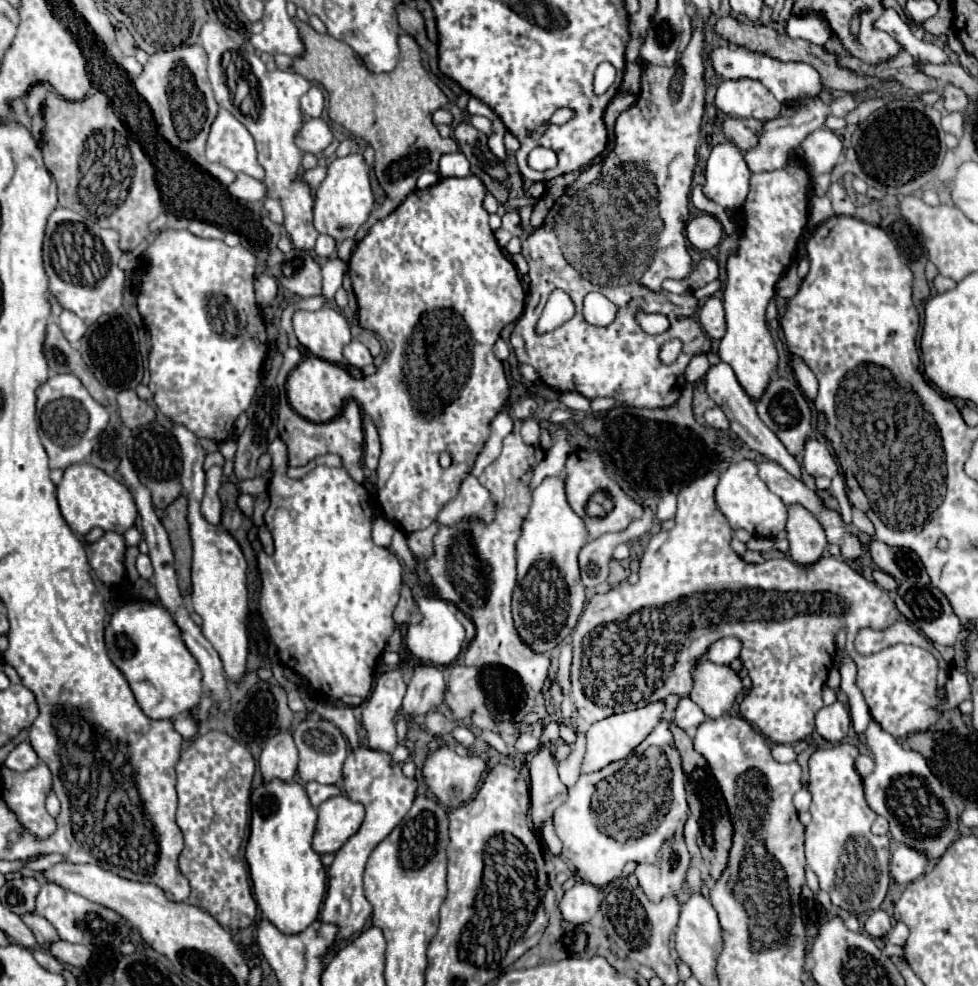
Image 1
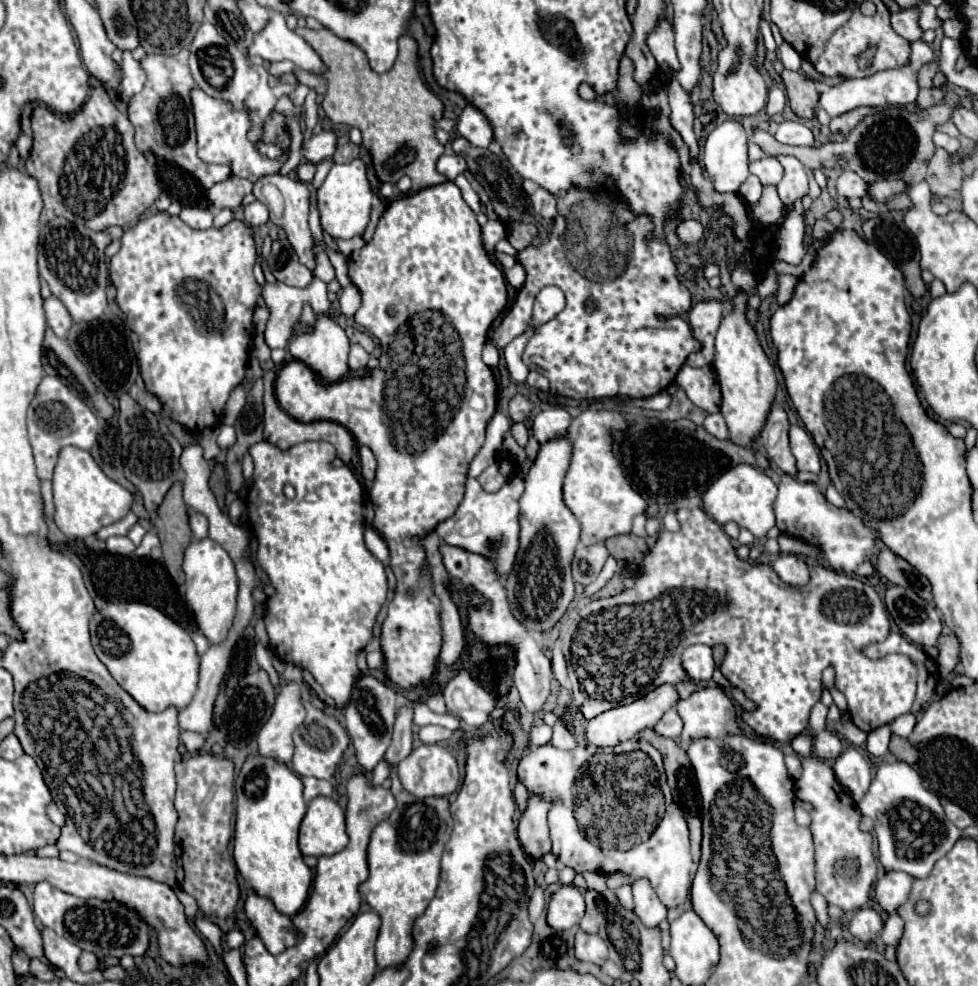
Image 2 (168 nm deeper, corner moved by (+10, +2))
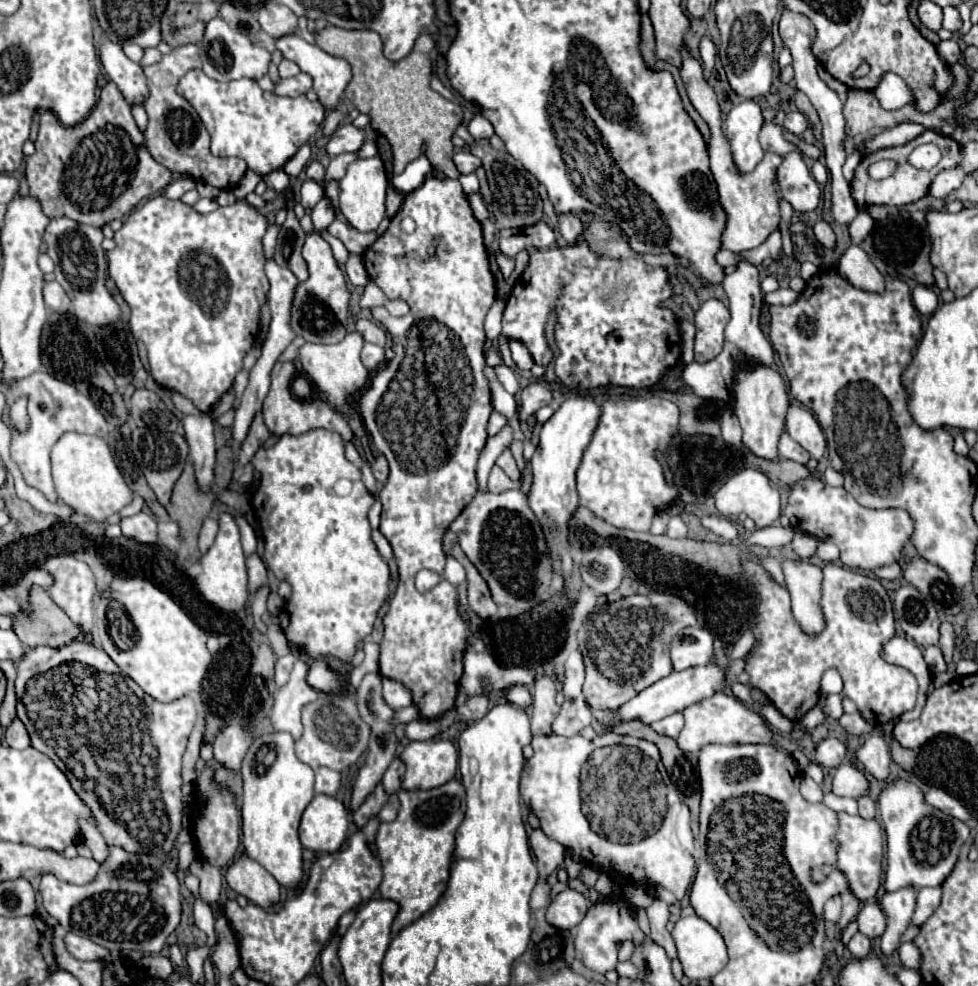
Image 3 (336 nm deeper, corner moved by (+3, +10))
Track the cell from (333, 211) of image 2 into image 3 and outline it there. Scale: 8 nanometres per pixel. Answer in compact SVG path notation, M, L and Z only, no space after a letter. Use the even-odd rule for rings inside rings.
M379 156L355 160L347 166L345 176L339 180L339 212L359 232L371 232L385 216L385 190L389 186L388 175Z

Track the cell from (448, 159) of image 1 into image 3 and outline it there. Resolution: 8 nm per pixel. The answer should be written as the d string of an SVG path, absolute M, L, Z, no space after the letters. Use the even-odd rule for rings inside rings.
M463 148L463 150L455 152L453 162L455 162L455 166L457 166L457 170L459 170L461 174L475 172L475 168L477 168L477 166L481 166L479 158L477 158L477 156L473 156L473 154L471 154L467 148Z

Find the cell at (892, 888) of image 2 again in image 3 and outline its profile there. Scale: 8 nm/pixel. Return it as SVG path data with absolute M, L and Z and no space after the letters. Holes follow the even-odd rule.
M905 886L903 890L885 892L881 898L881 908L887 916L887 930L881 936L881 950L885 956L891 956L901 944L901 934L909 928L909 920L915 910L915 890Z

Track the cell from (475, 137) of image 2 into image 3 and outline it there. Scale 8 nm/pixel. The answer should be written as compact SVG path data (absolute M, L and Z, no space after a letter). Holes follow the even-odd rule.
M475 114L471 118L471 122L467 124L467 130L469 134L475 138L475 140L481 140L481 138L491 138L495 132L493 132L493 126L487 118L483 118L481 114Z

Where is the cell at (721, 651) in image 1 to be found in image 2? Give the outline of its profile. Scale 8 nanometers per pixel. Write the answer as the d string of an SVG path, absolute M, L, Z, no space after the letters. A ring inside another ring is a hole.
M692 644L692 646L684 648L684 652L680 656L680 664L692 680L698 680L698 682L712 680L714 660L712 660L712 648L710 646Z

